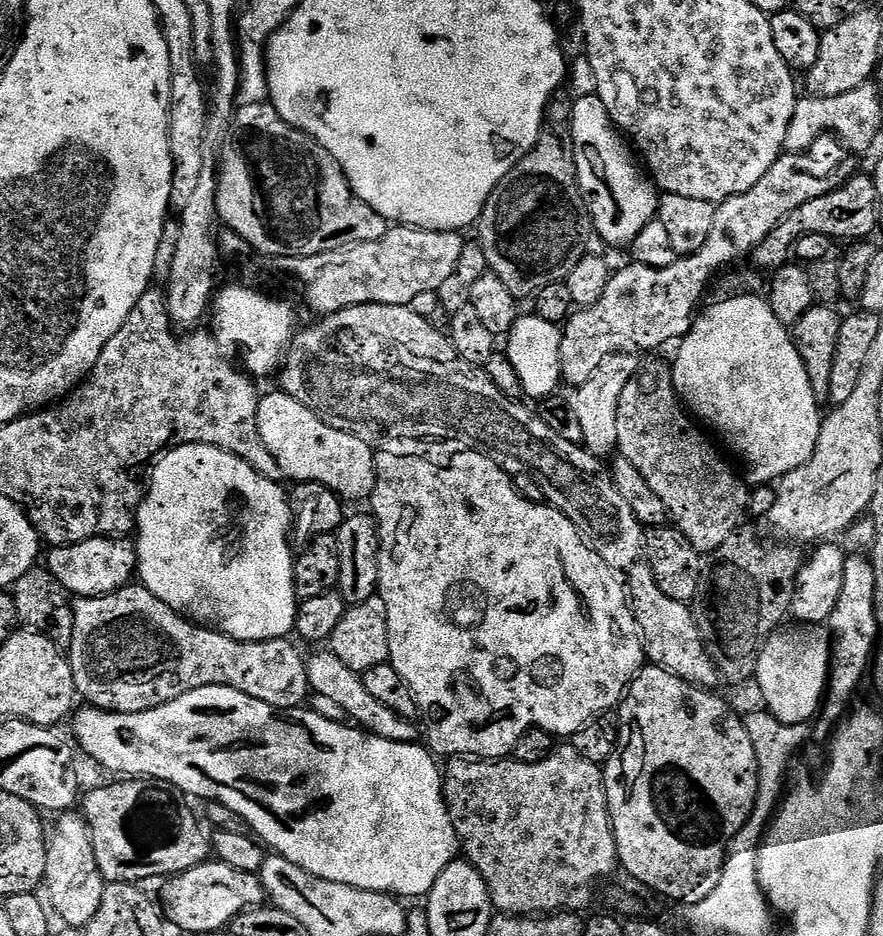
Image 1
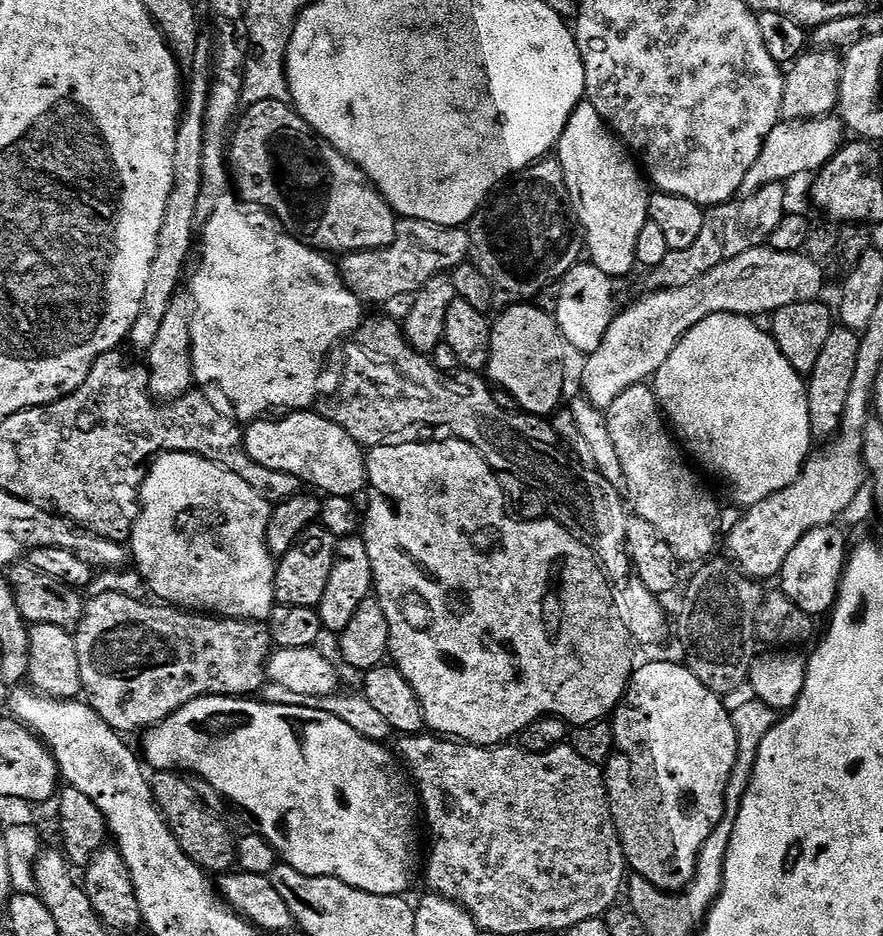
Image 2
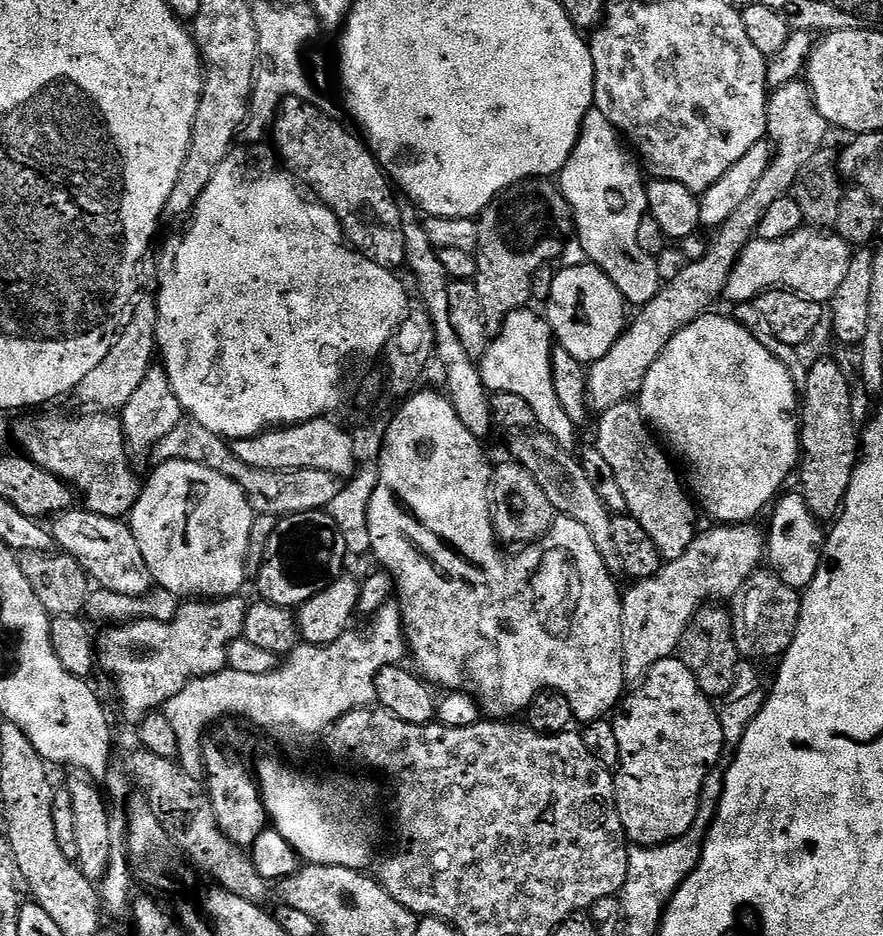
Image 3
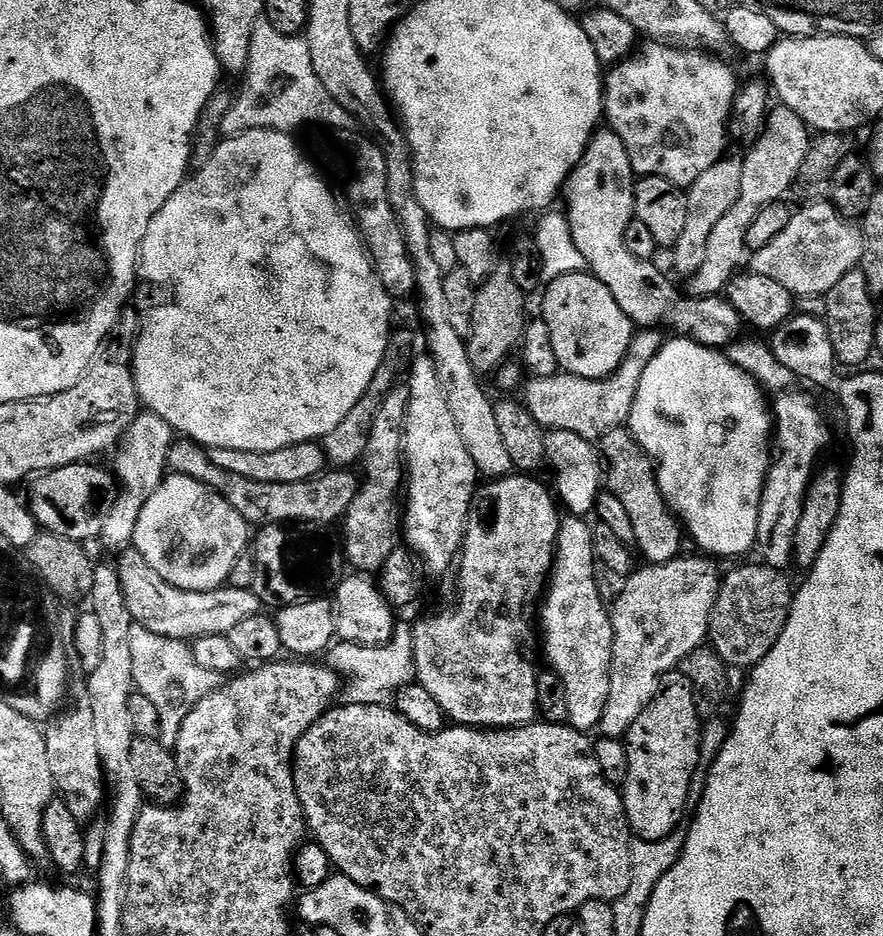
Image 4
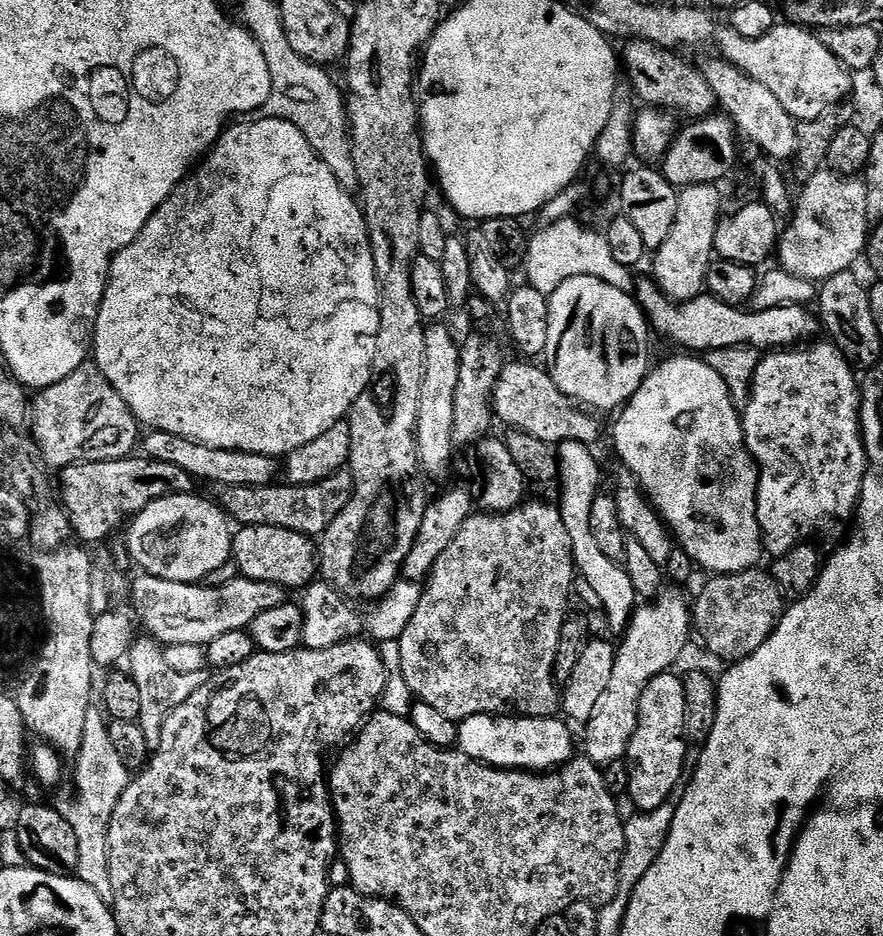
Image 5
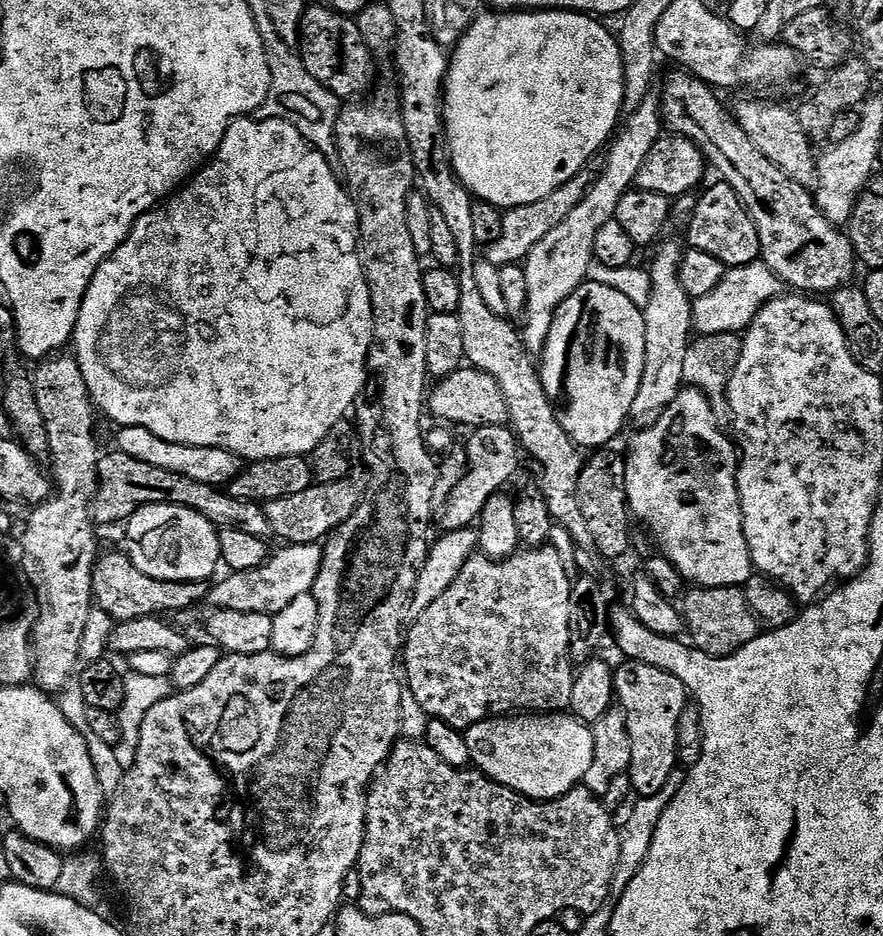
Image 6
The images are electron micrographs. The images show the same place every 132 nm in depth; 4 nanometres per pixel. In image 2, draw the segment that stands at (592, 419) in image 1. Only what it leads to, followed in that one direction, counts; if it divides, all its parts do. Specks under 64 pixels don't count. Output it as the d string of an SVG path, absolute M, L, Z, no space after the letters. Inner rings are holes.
M767 246L751 248L746 250L746 254L738 254L738 258L730 258L722 262L722 266L714 266L702 278L694 278L686 286L677 288L661 288L659 290L649 291L649 296L644 296L641 300L630 305L628 309L617 311L613 315L610 326L598 346L598 350L587 353L584 369L580 372L580 384L582 394L594 406L607 410L614 406L614 401L630 386L651 381L655 377L656 371L670 358L674 346L682 337L698 322L710 318L714 314L734 314L735 316L746 316L749 318L767 317L773 312L782 310L782 306L794 306L798 302L810 302L811 300L820 300L822 294L820 291L824 288L825 269L816 264L803 251L798 252L779 252Z

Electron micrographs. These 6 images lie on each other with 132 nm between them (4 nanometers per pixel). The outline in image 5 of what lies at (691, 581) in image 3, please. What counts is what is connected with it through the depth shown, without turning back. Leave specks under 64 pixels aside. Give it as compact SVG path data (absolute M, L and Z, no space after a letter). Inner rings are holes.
M661 591L659 596L641 603L632 613L632 620L622 633L624 641L616 648L610 686L603 692L602 698L598 698L594 714L590 714L588 723L583 725L583 755L601 766L627 757L634 730L638 726L642 690L646 690L648 683L658 678L658 674L677 667L675 664L688 644L688 635L693 635L693 609L689 601L684 601L676 592L668 591Z

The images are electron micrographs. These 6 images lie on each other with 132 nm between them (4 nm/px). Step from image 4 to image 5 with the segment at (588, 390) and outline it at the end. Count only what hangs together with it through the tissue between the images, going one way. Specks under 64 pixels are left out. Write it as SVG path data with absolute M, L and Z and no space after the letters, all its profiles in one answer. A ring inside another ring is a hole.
M508 362L504 365L493 392L495 417L508 424L507 427L526 432L551 446L559 446L566 441L595 445L594 442L599 438L602 430L599 422L590 417L593 415L574 407L574 401L566 394L562 394L558 386L554 386L550 374L539 363L520 363L524 364Z

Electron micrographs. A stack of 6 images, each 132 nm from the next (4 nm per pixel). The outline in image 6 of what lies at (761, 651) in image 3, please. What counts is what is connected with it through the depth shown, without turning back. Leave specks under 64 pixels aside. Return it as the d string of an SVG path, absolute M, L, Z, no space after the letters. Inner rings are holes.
M696 586L685 593L683 600L682 614L688 627L688 634L692 636L690 638L693 647L710 654L711 657L728 657L759 637L759 620L750 610L741 587Z

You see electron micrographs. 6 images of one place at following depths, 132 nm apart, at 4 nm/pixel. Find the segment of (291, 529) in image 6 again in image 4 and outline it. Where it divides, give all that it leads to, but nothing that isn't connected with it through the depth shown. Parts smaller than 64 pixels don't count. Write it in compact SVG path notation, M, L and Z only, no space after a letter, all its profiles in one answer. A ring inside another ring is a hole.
M200 450L196 456L196 465L190 468L190 475L198 482L210 484L218 494L222 494L242 514L249 525L265 524L319 524L332 526L348 512L348 507L360 492L360 480L352 470L328 470L306 482L254 482L250 478L242 478L242 474L230 474L230 470L222 470L212 460L207 451Z

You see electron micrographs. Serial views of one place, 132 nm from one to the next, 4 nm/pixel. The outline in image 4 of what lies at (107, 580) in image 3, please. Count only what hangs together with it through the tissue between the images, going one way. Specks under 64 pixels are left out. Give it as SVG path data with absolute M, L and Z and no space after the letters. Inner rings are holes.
M135 546L119 553L118 571L133 621L166 638L191 642L199 636L227 636L234 626L238 626L238 622L259 616L262 612L260 599L248 586L225 586L212 592L187 592L175 588L166 582L166 578L162 578L162 574L158 574L158 570L154 570L154 566L150 566L150 562L146 562L146 558L142 558Z

